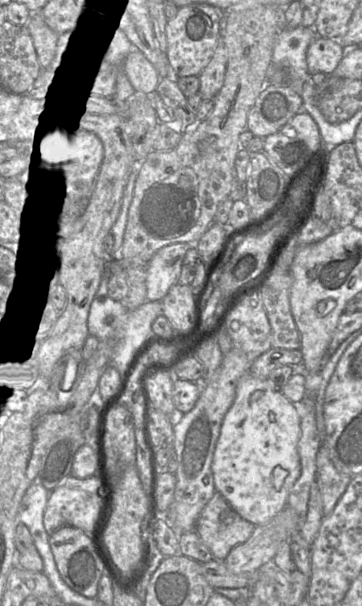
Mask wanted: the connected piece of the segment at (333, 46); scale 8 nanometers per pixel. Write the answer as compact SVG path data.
M315 38L307 49L308 72L332 75L346 52L338 40Z

